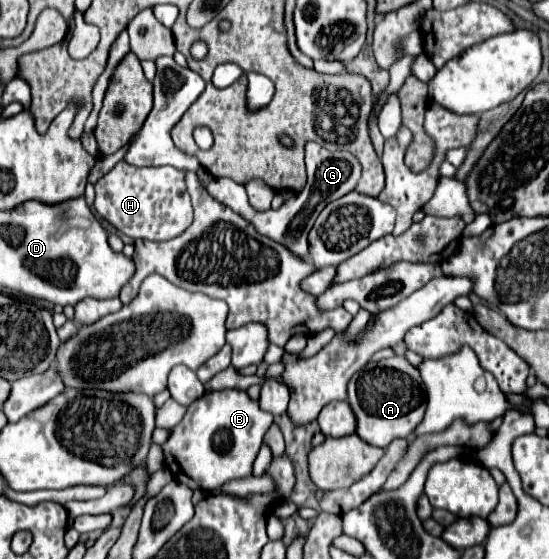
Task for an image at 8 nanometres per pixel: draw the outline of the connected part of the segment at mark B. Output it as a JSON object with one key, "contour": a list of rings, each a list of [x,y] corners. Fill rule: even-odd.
{"contour":[[[222,389],[204,393],[188,407],[184,419],[172,429],[170,439],[162,445],[166,465],[176,481],[204,491],[218,489],[234,479],[250,477],[254,459],[272,423],[274,417],[260,411],[258,401],[248,399],[246,391]]]}

